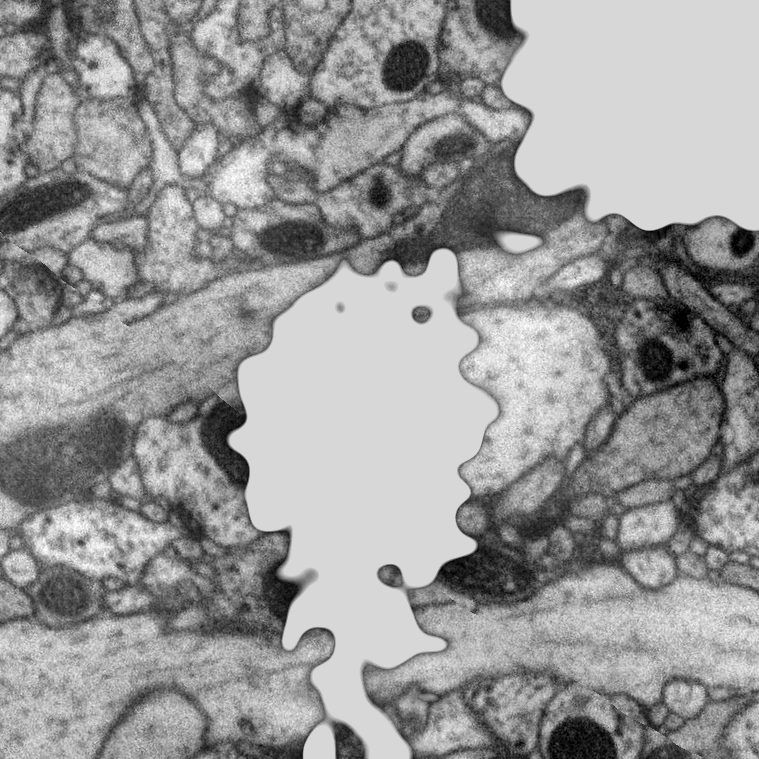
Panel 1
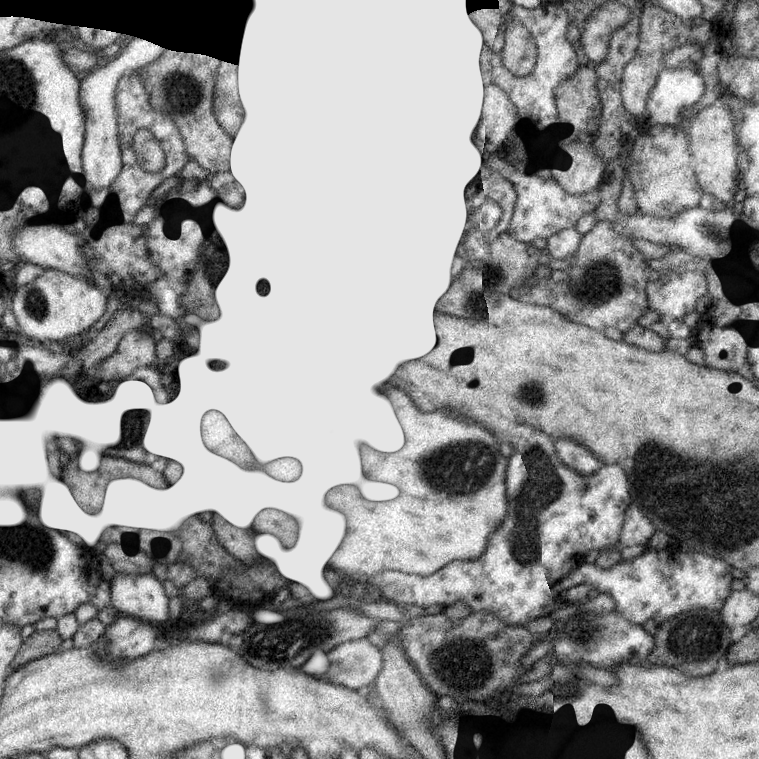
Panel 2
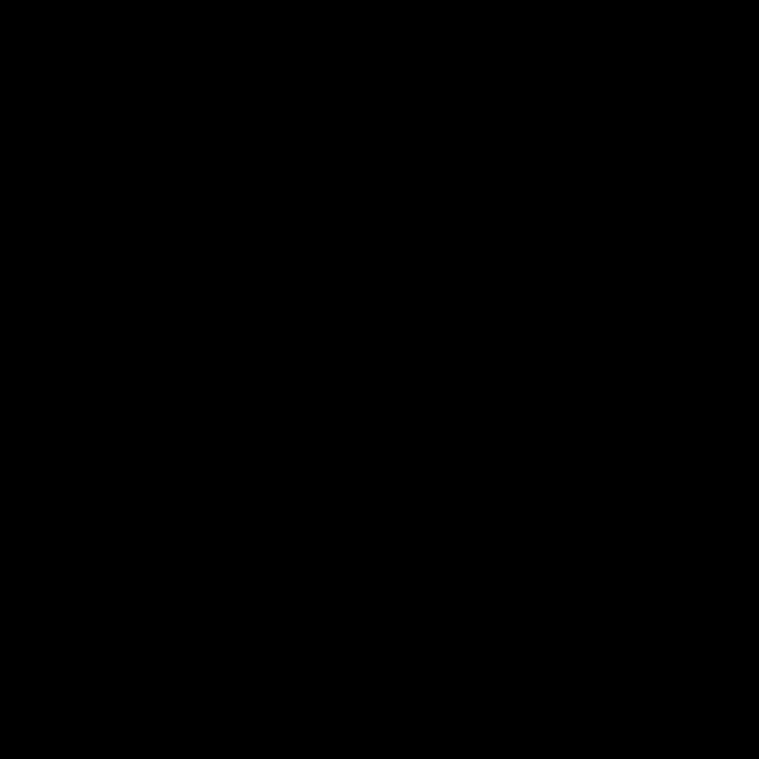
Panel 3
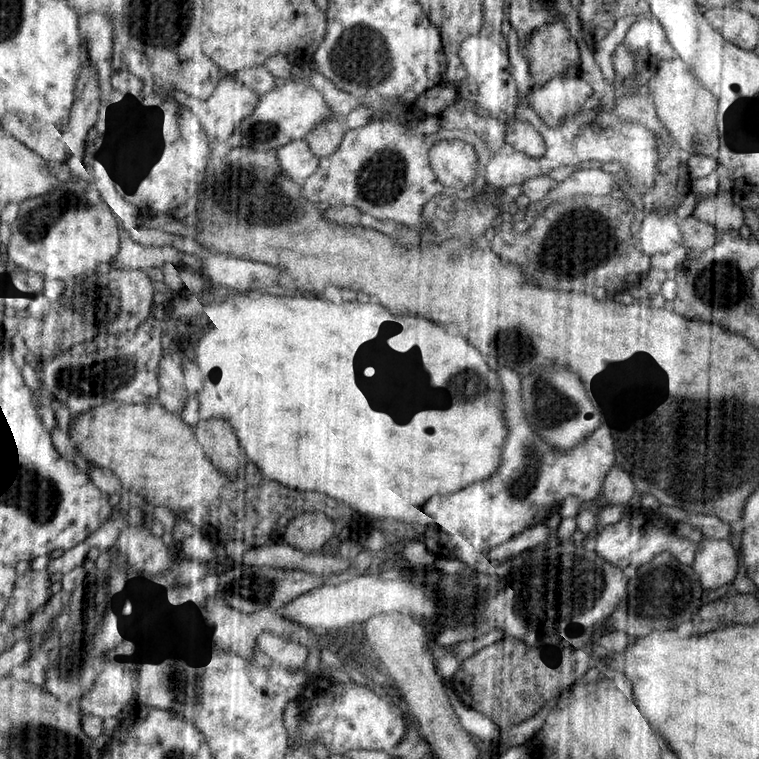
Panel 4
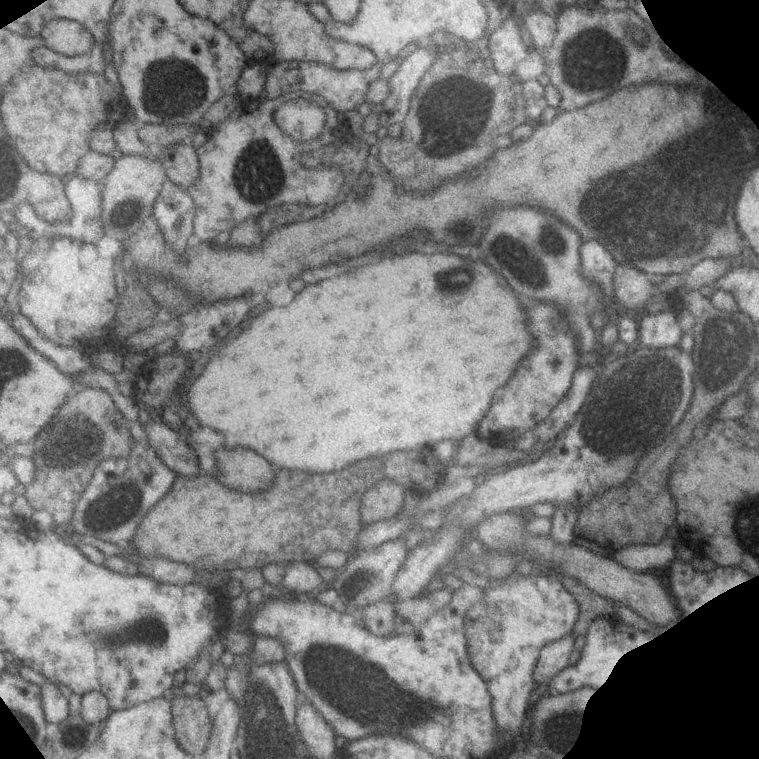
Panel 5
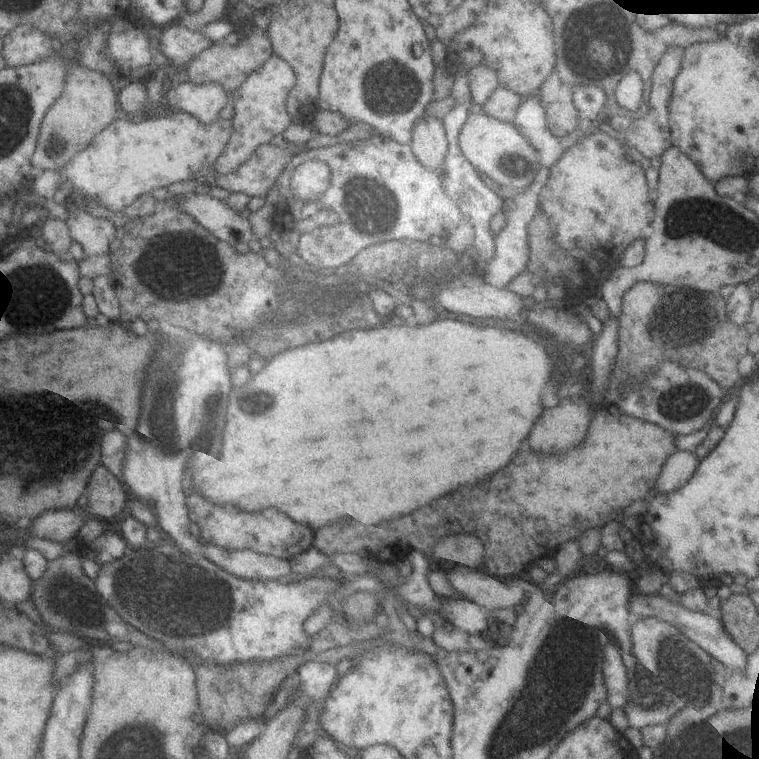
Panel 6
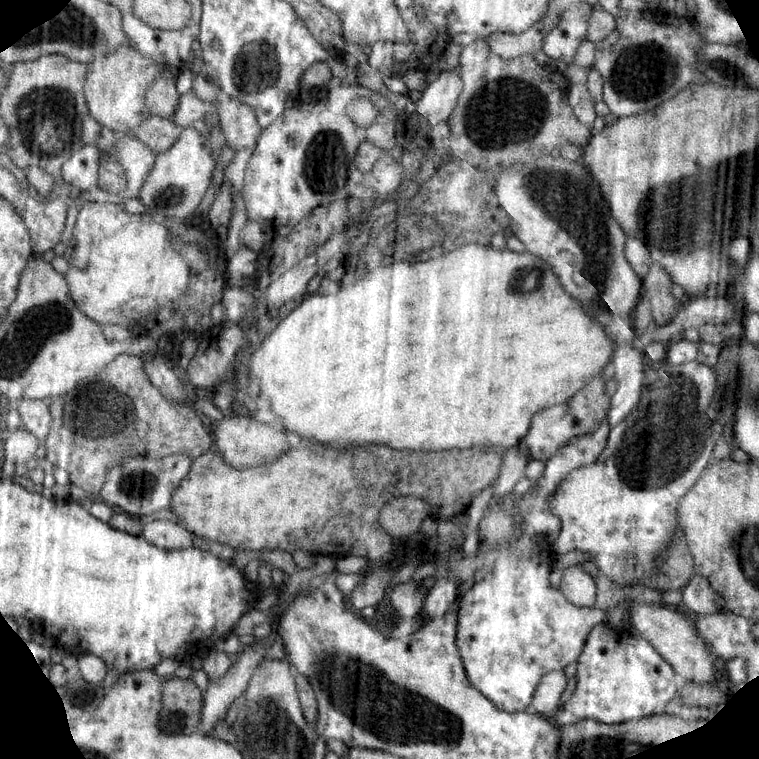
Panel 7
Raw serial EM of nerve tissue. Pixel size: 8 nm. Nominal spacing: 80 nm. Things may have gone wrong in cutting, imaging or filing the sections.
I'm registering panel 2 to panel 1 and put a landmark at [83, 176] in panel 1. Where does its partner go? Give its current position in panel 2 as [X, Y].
[691, 206]

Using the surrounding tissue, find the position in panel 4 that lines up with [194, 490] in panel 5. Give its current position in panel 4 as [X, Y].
[163, 417]

